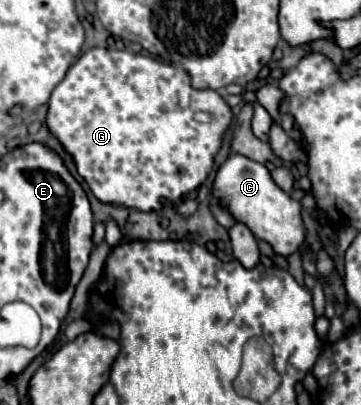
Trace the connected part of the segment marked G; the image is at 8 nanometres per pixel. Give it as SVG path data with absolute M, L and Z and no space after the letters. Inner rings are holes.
M93 47L93 49L85 51L77 59L77 63L69 67L67 75L63 77L63 81L53 89L51 99L49 99L49 109L47 109L47 129L63 145L63 149L73 157L77 173L85 179L85 183L89 185L91 193L101 203L117 205L117 207L125 207L125 209L137 209L137 211L145 211L145 213L147 211L159 211L159 209L163 209L165 207L163 201L173 201L173 203L183 201L191 191L195 191L207 179L207 175L213 169L215 155L221 149L223 135L229 129L231 121L233 121L233 113L231 113L231 107L227 105L227 101L223 99L223 95L219 91L213 91L213 89L205 89L205 91L193 89L191 87L191 77L189 77L189 73L185 69L175 67L171 63L165 63L165 61L159 61L159 59L153 59L149 55L131 53L131 51L125 51L125 49L123 51L119 51L119 49L107 49L107 47ZM193 111L209 111L213 115L213 121L207 123L207 125L195 123L193 121Z

